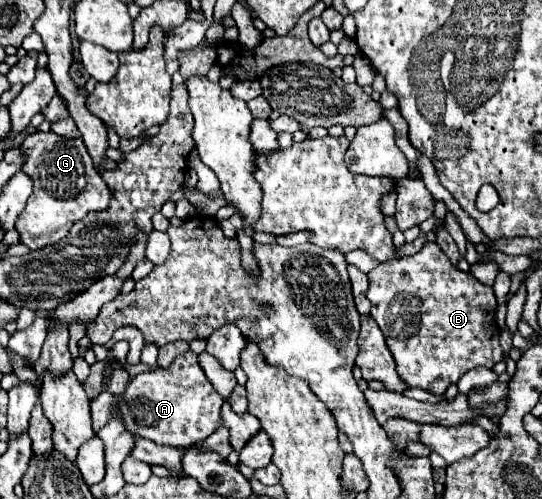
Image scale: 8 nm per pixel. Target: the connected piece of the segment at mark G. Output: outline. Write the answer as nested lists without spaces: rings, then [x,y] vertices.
[[[36,131],[26,135],[20,143],[20,151],[24,159],[22,171],[32,177],[34,191],[16,221],[16,231],[20,233],[20,241],[30,249],[42,249],[62,241],[76,221],[84,219],[92,211],[104,211],[108,207],[110,189],[94,169],[92,157],[88,155],[82,139],[60,137],[52,131]]]

